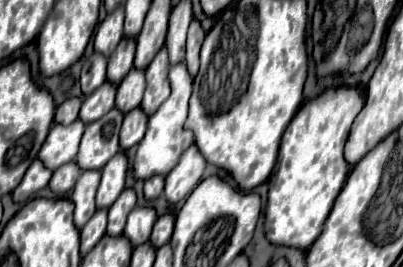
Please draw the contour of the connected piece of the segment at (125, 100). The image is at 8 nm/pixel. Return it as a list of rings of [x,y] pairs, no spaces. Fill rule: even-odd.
[[[132,68],[130,74],[118,84],[116,108],[118,108],[122,114],[132,112],[134,108],[140,106],[140,102],[142,102],[142,92],[144,92],[144,72]]]

